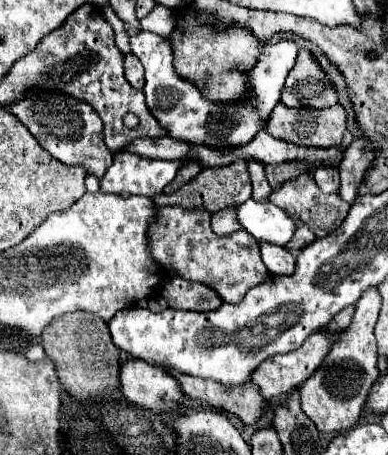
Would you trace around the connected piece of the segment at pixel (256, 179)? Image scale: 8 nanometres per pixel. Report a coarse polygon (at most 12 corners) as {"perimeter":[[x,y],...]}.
{"perimeter":[[248,163],[252,199],[266,201],[272,193],[264,165]]}

